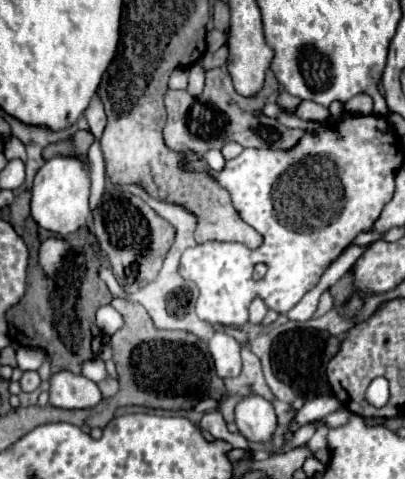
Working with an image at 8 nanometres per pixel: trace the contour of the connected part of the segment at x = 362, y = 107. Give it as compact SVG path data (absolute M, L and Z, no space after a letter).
M357 94L355 98L351 98L351 114L359 116L373 114L373 98L367 94Z

